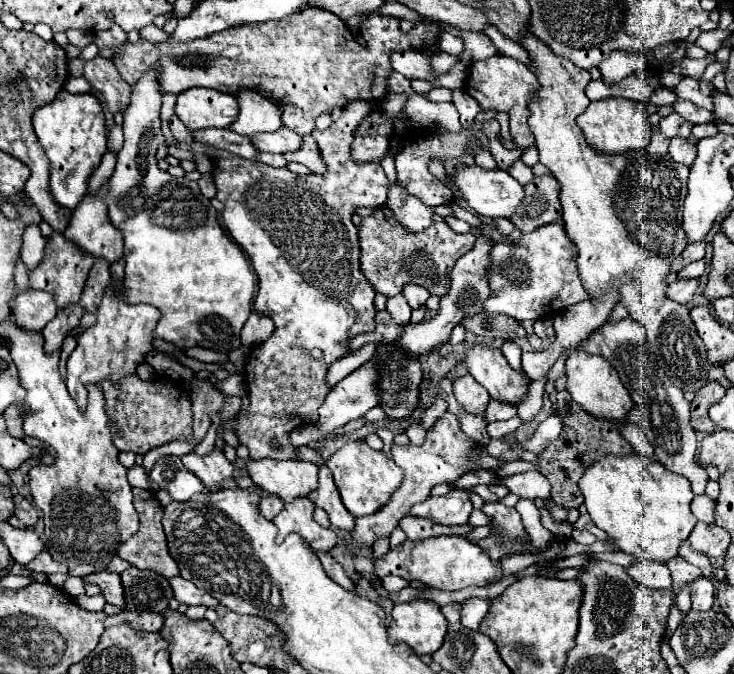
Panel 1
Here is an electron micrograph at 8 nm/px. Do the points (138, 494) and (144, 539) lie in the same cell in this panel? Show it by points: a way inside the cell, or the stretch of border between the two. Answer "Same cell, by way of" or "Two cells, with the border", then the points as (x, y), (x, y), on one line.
Same cell, by way of (142, 503), (149, 512)

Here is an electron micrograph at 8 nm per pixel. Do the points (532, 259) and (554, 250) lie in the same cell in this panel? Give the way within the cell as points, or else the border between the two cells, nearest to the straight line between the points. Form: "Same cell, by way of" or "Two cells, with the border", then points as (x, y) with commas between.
Same cell, by way of (547, 260)

